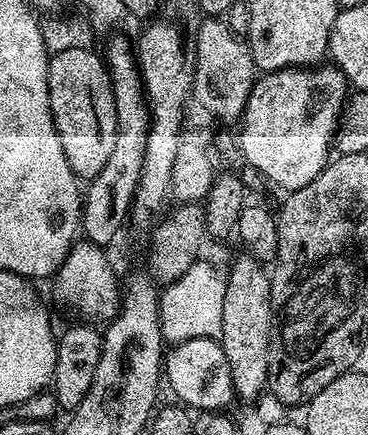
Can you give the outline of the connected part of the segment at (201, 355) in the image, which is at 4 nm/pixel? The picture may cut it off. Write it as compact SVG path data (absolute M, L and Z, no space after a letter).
M197 337L177 342L164 359L164 377L175 397L187 408L201 412L222 411L235 400L236 390L231 375L231 367L224 355L219 340L211 337Z

